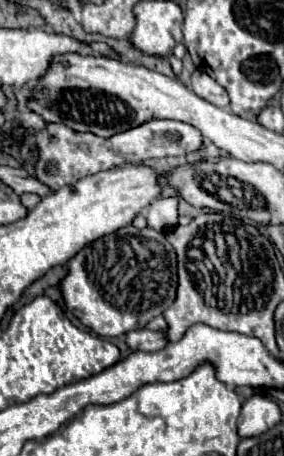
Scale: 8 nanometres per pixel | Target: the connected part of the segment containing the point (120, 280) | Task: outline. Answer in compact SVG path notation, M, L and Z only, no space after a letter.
M133 224L123 226L77 252L67 264L67 276L61 280L59 290L67 310L87 328L103 338L123 336L129 330L143 328L173 304L177 290L175 250L163 232L135 228Z

